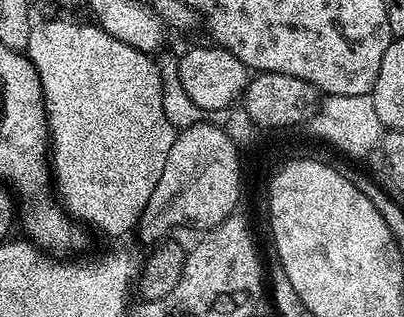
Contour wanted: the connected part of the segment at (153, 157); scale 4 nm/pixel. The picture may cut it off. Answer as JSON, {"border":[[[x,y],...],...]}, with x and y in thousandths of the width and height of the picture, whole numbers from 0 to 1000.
{"border":[[[121,57],[114,69],[74,79],[72,155],[67,180],[79,189],[87,227],[97,240],[97,265],[111,319],[111,379],[121,388],[121,457],[126,464],[126,574],[151,609],[149,647],[163,675],[213,716],[233,713],[260,738],[309,738],[332,722],[349,697],[349,672],[374,631],[374,606],[384,606],[384,580],[394,580],[394,555],[403,555],[403,517],[413,517],[413,479],[423,479],[423,454],[433,454],[443,410],[413,379],[413,353],[403,353],[403,278],[399,274],[399,224],[386,192],[351,158],[324,151],[324,139],[304,139],[304,126],[285,126],[262,95],[238,76],[218,82],[210,69],[168,69],[161,57]]]}

